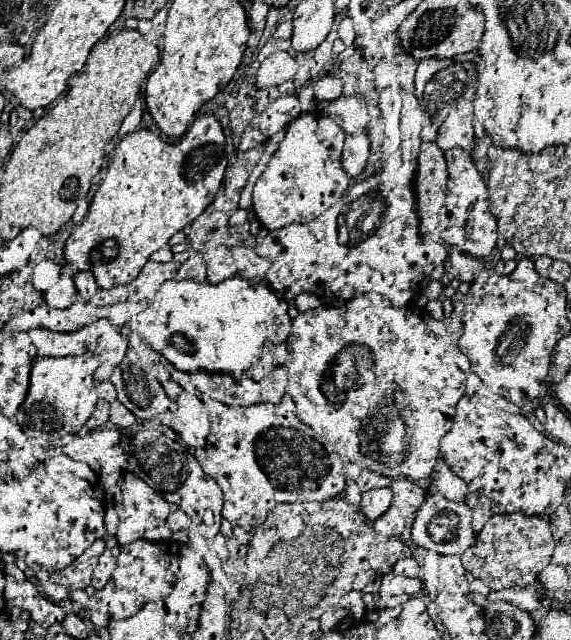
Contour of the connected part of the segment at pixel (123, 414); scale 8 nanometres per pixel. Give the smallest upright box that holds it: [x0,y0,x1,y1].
[110,401,136,429]

